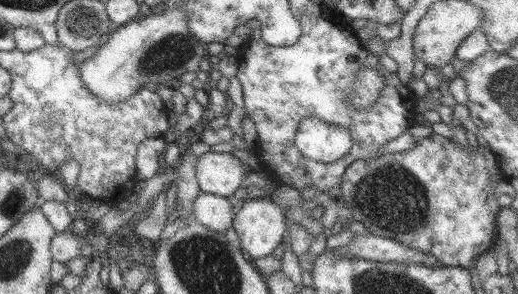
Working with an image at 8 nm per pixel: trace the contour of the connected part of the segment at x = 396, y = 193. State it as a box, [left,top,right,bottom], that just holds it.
[340,133,500,269]

